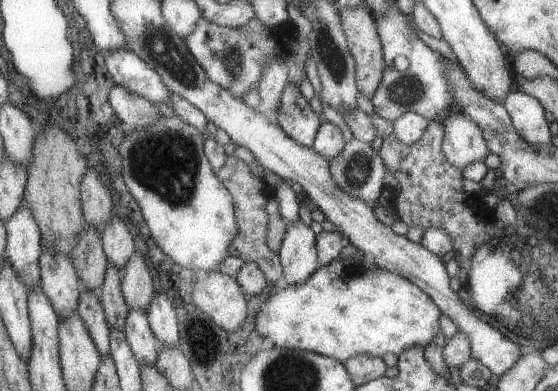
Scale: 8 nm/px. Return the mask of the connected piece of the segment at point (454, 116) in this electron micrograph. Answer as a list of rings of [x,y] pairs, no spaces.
[[[453,111],[444,119],[443,125],[446,127],[444,153],[459,170],[484,162],[487,155],[492,153],[484,132],[466,113]]]

